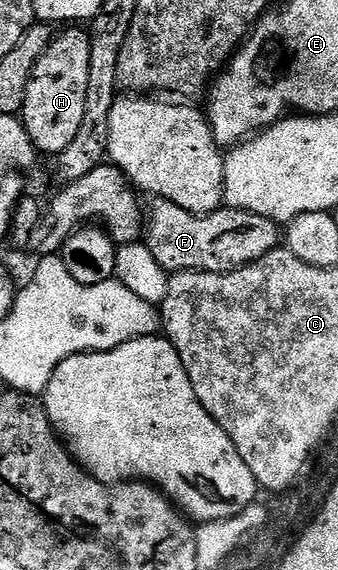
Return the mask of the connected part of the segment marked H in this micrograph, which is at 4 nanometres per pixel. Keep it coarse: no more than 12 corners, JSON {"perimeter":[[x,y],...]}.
{"perimeter":[[71,26],[41,54],[21,119],[51,158],[85,118],[91,37]]}

